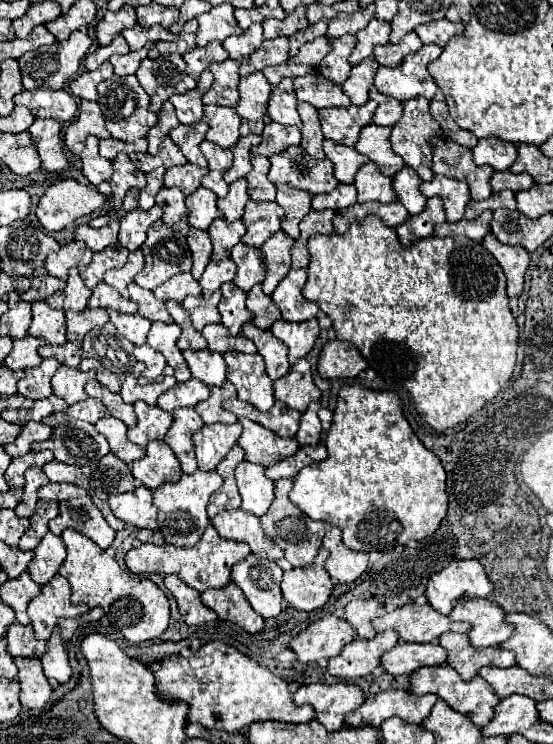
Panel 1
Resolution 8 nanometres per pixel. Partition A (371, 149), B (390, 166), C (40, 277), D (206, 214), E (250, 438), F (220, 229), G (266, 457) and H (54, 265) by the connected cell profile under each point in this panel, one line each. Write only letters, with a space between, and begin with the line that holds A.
A B
C
D
E G
F
H

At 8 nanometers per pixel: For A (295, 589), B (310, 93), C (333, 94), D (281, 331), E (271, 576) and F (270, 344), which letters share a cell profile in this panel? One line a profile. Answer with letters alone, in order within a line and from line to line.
A
B C
D
E
F

